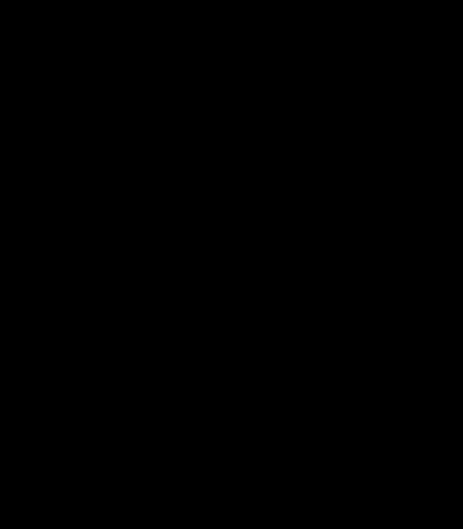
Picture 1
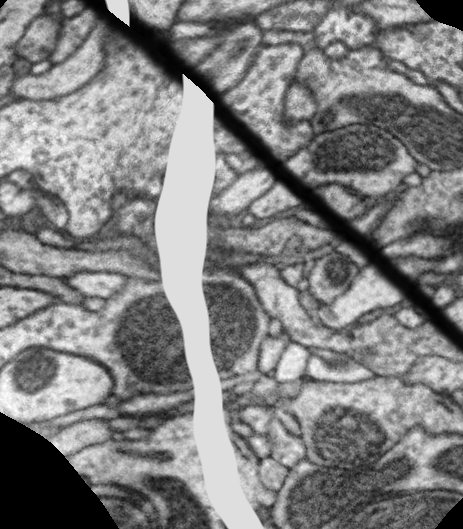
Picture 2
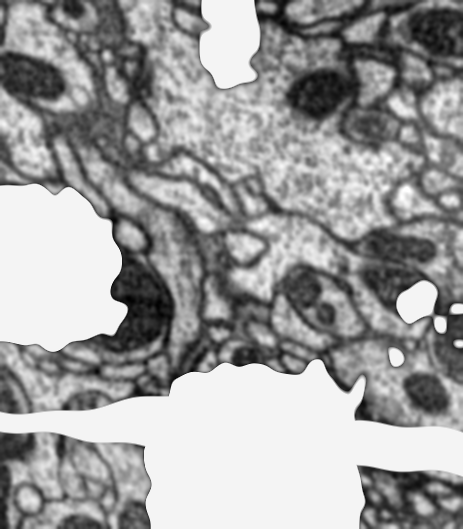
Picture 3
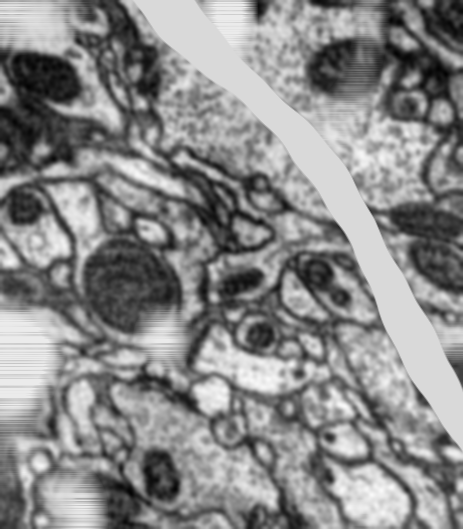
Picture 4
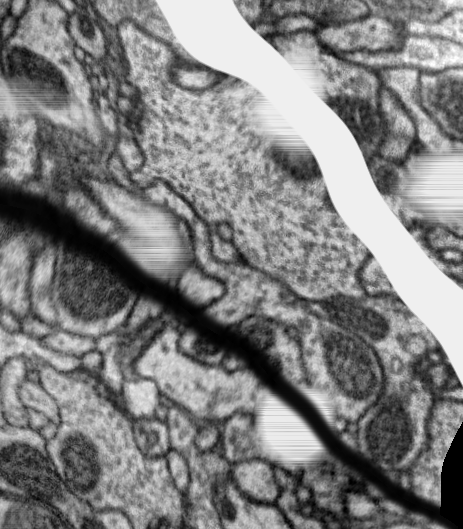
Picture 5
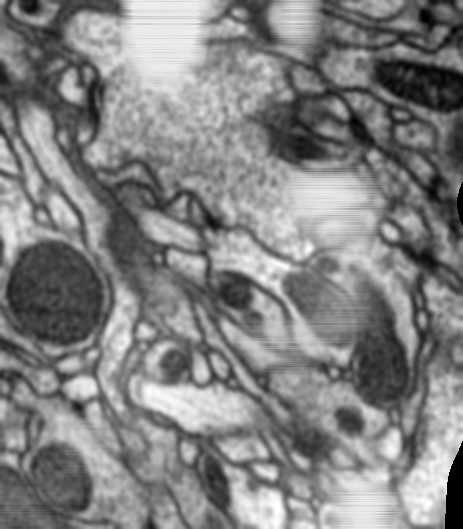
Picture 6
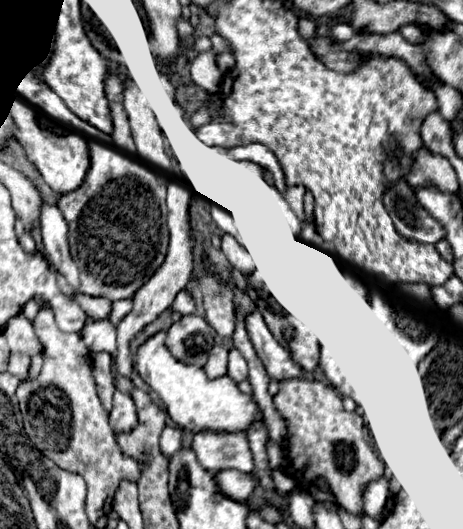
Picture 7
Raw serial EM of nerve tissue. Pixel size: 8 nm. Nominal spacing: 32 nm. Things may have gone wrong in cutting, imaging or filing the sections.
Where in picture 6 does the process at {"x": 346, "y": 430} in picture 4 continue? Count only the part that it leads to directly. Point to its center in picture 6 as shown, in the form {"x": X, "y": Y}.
{"x": 268, "y": 472}

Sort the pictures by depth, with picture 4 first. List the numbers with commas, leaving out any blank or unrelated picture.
4, 5, 3, 7, 6, 2

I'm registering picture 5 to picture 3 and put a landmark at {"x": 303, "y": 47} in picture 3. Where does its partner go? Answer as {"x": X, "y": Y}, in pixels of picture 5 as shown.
{"x": 337, "y": 71}

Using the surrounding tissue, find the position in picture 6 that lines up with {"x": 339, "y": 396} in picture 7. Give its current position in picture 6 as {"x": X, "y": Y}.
{"x": 324, "y": 368}

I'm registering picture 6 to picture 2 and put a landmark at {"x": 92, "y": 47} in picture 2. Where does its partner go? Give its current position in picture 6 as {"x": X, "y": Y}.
{"x": 219, "y": 50}

